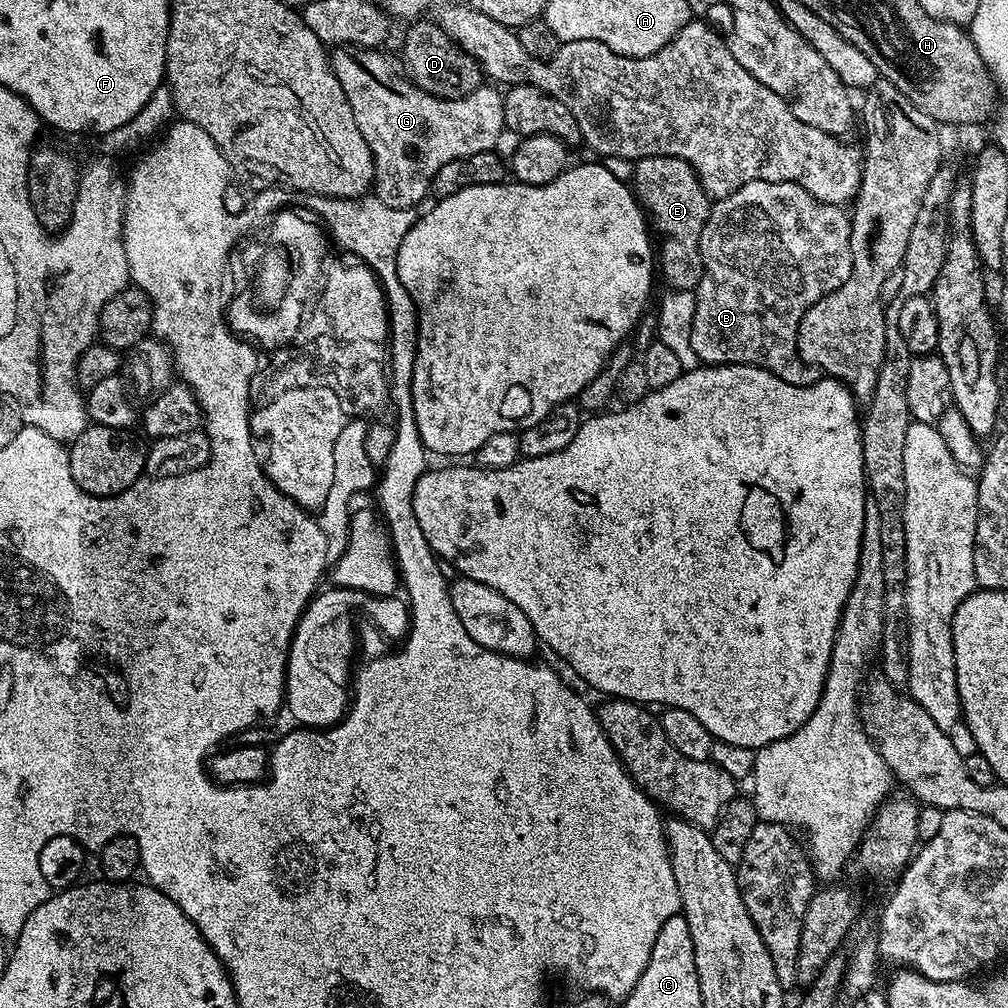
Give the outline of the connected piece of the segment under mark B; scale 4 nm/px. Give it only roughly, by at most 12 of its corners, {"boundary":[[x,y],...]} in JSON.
{"boundary":[[790,182],[711,205],[690,342],[810,386],[796,331],[850,278],[843,207]]}

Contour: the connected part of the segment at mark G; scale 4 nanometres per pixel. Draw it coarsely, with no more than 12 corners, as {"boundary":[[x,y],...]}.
{"boundary":[[380,50],[331,53],[375,199],[415,209],[493,151],[504,97],[426,94]]}

